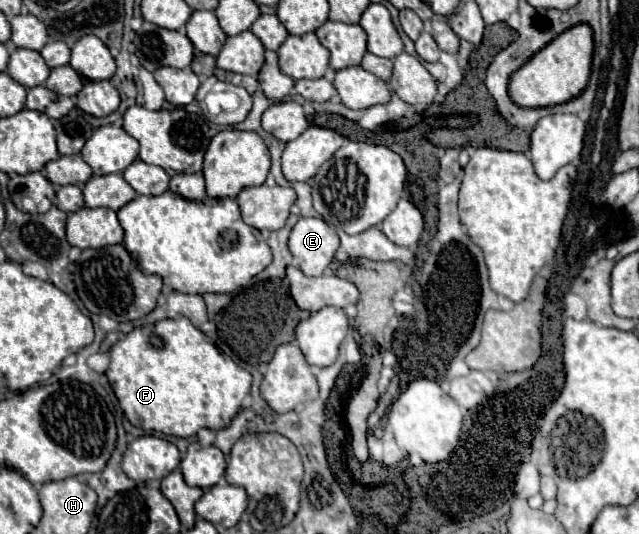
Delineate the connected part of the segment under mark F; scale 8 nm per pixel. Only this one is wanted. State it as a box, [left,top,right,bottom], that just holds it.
[105,316,251,438]

